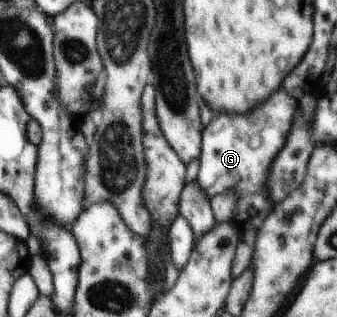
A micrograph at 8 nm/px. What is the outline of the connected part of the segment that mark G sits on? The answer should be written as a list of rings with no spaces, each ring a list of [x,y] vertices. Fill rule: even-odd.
[[[286,91],[274,93],[266,103],[250,111],[250,115],[216,115],[201,132],[200,170],[196,181],[208,197],[234,192],[237,208],[230,225],[236,230],[238,243],[236,259],[232,265],[232,277],[236,279],[248,265],[254,253],[254,239],[273,209],[273,201],[268,197],[266,179],[270,175],[270,165],[274,157],[286,143],[286,135],[292,127],[292,119],[298,111],[298,103]]]

